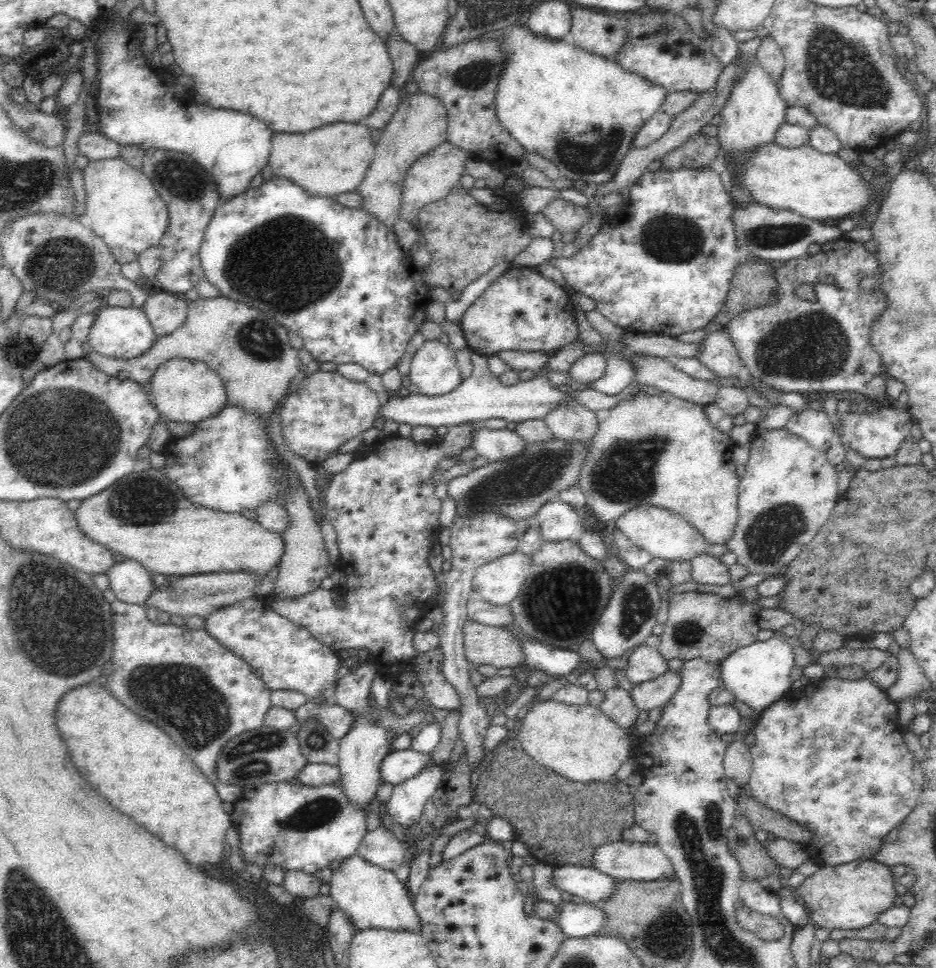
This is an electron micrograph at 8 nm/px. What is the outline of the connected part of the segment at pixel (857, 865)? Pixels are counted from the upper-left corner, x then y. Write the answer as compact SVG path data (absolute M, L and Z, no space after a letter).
M856 859L846 864L822 867L816 874L805 877L803 883L795 889L795 893L808 909L810 922L816 928L828 928L830 931L834 929L856 930L876 922L876 918L894 904L896 893L894 893L893 884L895 882L896 879L890 872L890 866L868 861L868 859Z

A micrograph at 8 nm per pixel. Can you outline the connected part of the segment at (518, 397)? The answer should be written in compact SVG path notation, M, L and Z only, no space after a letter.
M580 340L564 346L559 352L549 356L548 361L538 372L536 371L533 378L511 385L502 384L499 377L488 369L488 361L486 360L488 356L474 352L471 358L473 366L471 375L454 390L440 396L428 396L420 393L410 395L401 392L380 406L376 416L383 418L384 422L391 420L398 424L432 426L434 429L439 426L448 426L453 429L456 425L477 423L493 418L501 418L506 422L515 423L532 420L532 418L542 419L560 402L566 402L572 398L570 394L565 394L559 388L553 387L548 377L542 374L543 371L567 372L576 360L586 355L584 347L585 345Z

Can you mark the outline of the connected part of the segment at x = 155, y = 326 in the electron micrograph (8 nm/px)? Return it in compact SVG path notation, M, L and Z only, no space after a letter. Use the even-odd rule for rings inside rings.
M150 291L140 309L146 313L148 322L159 339L172 334L184 324L188 301L179 294L168 291Z

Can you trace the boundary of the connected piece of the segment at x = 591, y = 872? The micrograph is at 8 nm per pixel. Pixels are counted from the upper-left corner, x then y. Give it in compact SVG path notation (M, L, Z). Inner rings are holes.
M554 865L552 868L552 885L561 893L567 892L572 896L579 896L586 903L597 904L599 901L608 898L614 892L616 881L620 880L614 880L606 873L602 873L590 866Z

